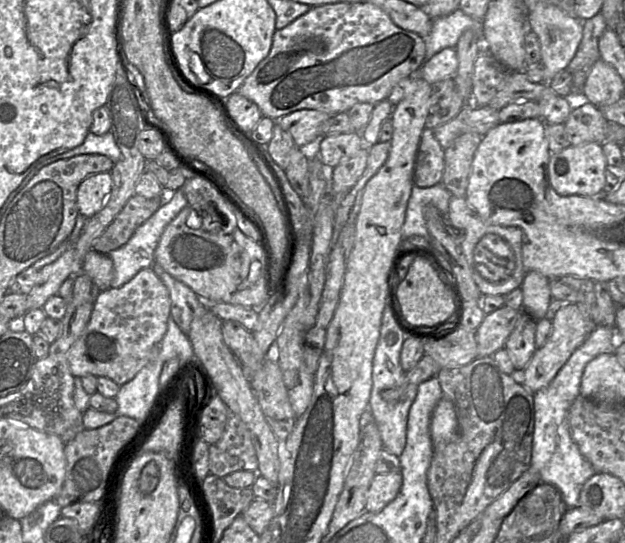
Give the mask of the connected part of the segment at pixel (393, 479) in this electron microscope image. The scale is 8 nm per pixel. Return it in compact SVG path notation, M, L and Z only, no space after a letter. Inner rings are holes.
M398 473L376 474L367 492L365 510L380 512L396 498L402 486L402 475Z

